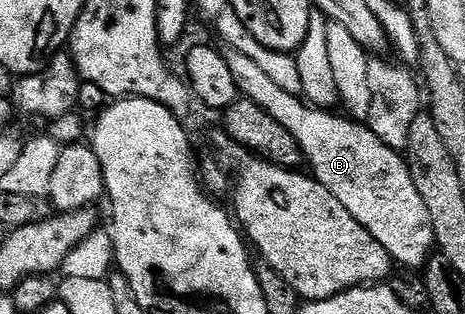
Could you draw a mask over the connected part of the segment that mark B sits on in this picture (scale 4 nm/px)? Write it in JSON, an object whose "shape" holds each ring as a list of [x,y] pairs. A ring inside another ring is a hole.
{"shape":[[[230,48],[224,50],[224,55],[227,67],[231,69],[231,79],[235,79],[237,84],[238,94],[244,100],[261,107],[271,119],[275,119],[275,123],[279,123],[279,127],[291,134],[301,149],[304,164],[313,168],[310,169],[311,176],[323,187],[327,187],[327,191],[331,191],[331,195],[335,195],[335,199],[339,199],[339,203],[343,203],[347,211],[351,211],[353,218],[389,252],[398,266],[409,271],[420,270],[434,252],[435,242],[431,215],[427,215],[427,206],[423,204],[419,191],[415,191],[415,183],[409,174],[406,158],[398,150],[387,147],[383,139],[379,139],[370,131],[368,124],[358,123],[345,115],[336,117],[336,112],[313,108],[300,96],[283,91],[247,55]]]}

